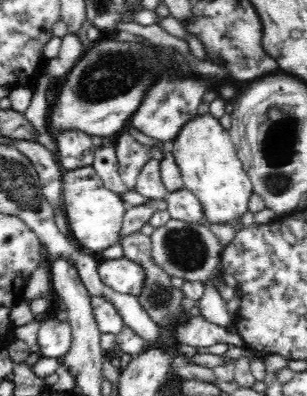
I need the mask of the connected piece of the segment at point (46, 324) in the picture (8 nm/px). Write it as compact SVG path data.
M54 318L42 319L37 335L40 354L44 358L56 359L64 356L71 347L71 334L72 328L68 322L60 322Z

